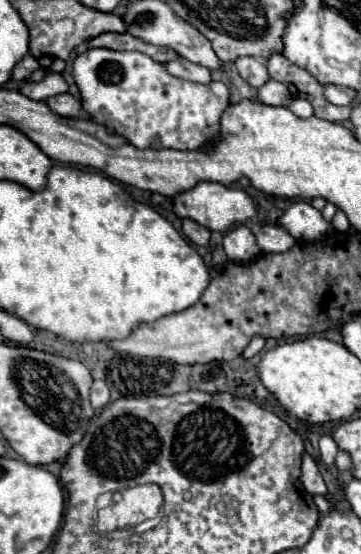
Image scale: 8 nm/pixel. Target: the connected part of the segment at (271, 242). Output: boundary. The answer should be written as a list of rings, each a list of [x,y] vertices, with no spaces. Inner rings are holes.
[[[275,224],[261,226],[255,236],[257,236],[257,246],[263,252],[287,252],[295,244],[295,238],[285,228]]]

